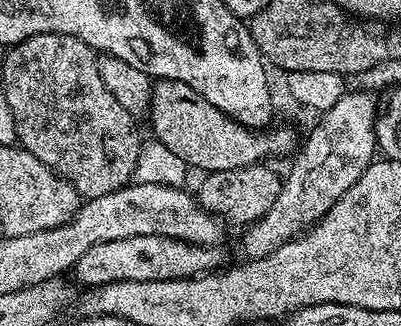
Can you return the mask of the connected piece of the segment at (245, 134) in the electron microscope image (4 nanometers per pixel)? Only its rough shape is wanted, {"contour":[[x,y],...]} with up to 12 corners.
{"contour":[[180,79],[154,80],[154,138],[199,173],[290,156],[291,127],[251,130]]}

